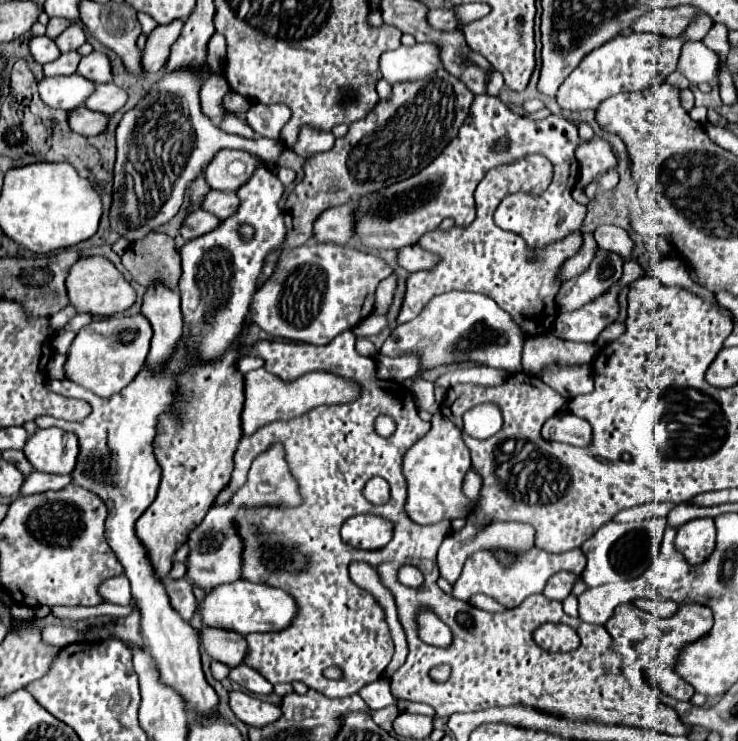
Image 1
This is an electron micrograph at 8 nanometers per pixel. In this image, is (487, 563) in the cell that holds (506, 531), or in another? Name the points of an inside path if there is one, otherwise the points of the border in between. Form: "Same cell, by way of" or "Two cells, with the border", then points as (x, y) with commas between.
Two cells, with the border (452, 595), (453, 585), (457, 583), (458, 579), (460, 579), (467, 558), (469, 558), (471, 554), (479, 552), (479, 550), (481, 549), (495, 548)

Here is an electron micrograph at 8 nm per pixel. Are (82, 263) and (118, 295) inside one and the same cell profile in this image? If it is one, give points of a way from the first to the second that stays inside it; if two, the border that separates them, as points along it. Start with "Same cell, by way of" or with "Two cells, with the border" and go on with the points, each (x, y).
Same cell, by way of (97, 275)

